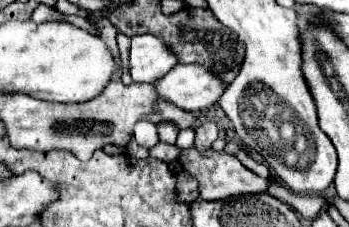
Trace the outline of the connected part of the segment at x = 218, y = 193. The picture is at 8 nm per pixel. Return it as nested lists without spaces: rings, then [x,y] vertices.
[[[193,145],[189,149],[181,149],[179,163],[181,163],[183,171],[187,171],[191,177],[197,179],[197,183],[199,183],[199,197],[205,199],[205,201],[225,199],[229,195],[239,195],[239,193],[263,193],[267,189],[267,185],[269,185],[269,179],[263,179],[263,177],[255,175],[253,171],[243,167],[237,161],[237,157],[227,155],[225,151],[215,151],[215,149],[199,151]]]

